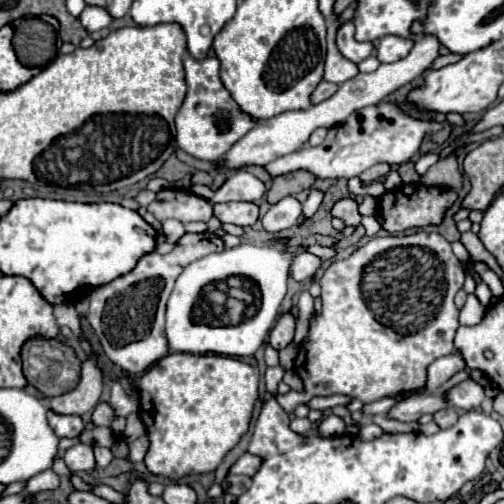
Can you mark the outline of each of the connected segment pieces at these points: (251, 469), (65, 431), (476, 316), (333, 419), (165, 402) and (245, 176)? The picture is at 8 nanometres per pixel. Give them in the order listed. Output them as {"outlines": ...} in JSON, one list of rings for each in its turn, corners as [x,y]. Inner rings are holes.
{"outlines":[[[[246,452],[246,454],[242,454],[242,456],[238,458],[238,462],[230,468],[230,474],[246,474],[246,476],[254,476],[256,470],[260,468],[260,464],[262,464],[262,458],[260,458],[260,456],[254,456],[254,454]]],[[[48,412],[48,422],[60,438],[78,438],[84,430],[84,422],[80,416],[58,416],[54,412]]],[[[470,294],[464,308],[460,310],[460,324],[462,326],[476,326],[478,322],[482,322],[484,312],[486,312],[486,308],[480,306],[480,302],[474,294]]],[[[328,416],[328,418],[324,418],[322,422],[320,422],[320,426],[318,426],[318,432],[322,434],[322,436],[326,436],[326,438],[332,438],[332,436],[342,436],[344,434],[344,422],[338,418],[338,416]]],[[[168,354],[146,370],[138,380],[140,418],[150,434],[150,450],[146,466],[152,474],[166,478],[180,478],[192,472],[212,472],[218,468],[228,450],[232,450],[242,434],[248,430],[254,402],[258,398],[258,368],[238,358],[214,354]]],[[[240,170],[228,176],[220,190],[216,190],[212,202],[230,202],[230,200],[244,200],[244,202],[258,202],[266,194],[266,186],[254,174]]]]}

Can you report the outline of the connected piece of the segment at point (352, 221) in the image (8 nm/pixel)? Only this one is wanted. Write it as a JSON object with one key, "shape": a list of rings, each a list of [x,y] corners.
{"shape":[[[352,198],[338,200],[332,208],[332,216],[338,216],[346,226],[352,226],[352,228],[356,228],[362,222],[362,216],[358,212],[358,202]]]}

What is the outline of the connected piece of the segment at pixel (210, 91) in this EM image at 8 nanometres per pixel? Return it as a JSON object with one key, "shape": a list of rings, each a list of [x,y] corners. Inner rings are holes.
{"shape":[[[188,56],[184,60],[184,70],[188,92],[176,114],[176,144],[198,160],[214,162],[222,158],[246,132],[250,132],[256,126],[256,120],[246,114],[224,88],[220,80],[220,60],[216,56],[200,62]]]}

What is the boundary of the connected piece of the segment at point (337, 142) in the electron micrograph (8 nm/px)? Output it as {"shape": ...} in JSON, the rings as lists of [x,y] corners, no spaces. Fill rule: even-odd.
{"shape":[[[380,102],[378,106],[368,106],[368,108],[356,110],[350,118],[346,118],[346,122],[330,128],[326,140],[320,146],[314,146],[314,148],[308,146],[294,154],[282,156],[282,158],[270,162],[270,166],[266,166],[266,170],[272,176],[288,174],[294,170],[310,170],[318,178],[352,178],[380,162],[388,162],[390,166],[400,166],[402,162],[412,160],[416,156],[426,132],[436,132],[440,128],[442,128],[442,124],[438,124],[438,122],[424,122],[424,120],[410,118],[410,116],[402,114],[398,106]]]}

